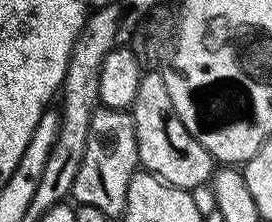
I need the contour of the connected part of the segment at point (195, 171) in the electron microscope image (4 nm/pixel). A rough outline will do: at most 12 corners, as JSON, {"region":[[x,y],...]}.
{"region":[[144,71],[129,111],[139,162],[188,190],[212,158],[173,110],[162,71]]}

